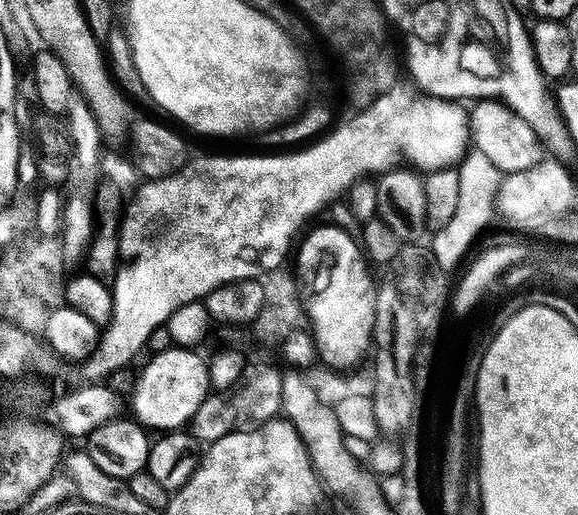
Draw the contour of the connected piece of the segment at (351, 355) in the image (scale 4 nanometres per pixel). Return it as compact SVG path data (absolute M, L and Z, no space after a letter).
M315 228L307 237L305 236L302 237L303 245L299 248L297 279L303 298L303 311L307 314L309 332L313 337L318 359L323 359L331 368L351 368L373 348L372 336L377 303L376 281L371 281L371 272L367 269L368 261L361 251L356 237L354 240L345 229Z

